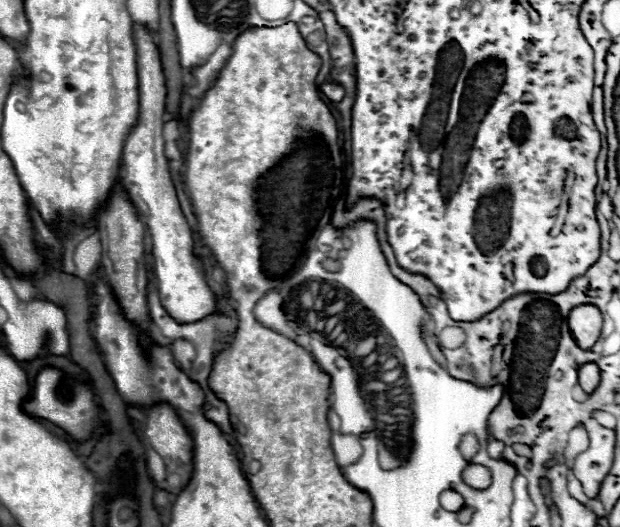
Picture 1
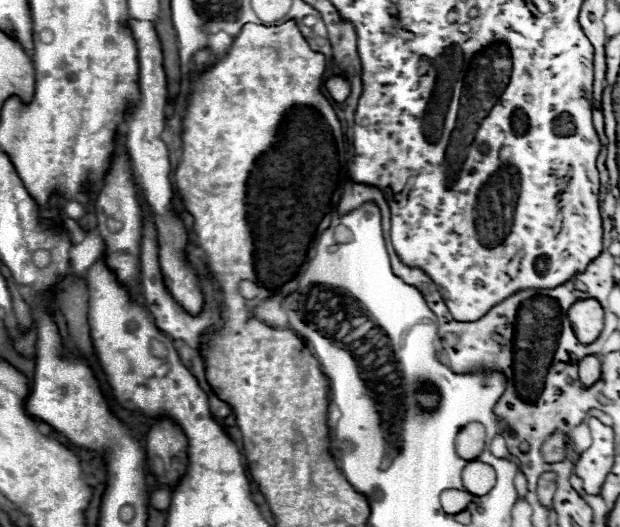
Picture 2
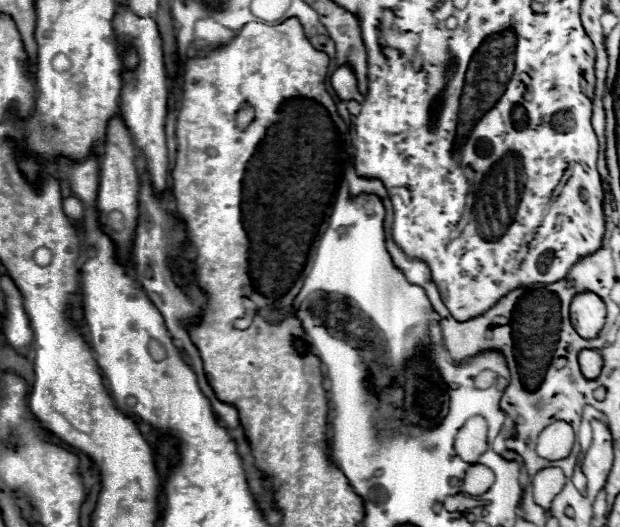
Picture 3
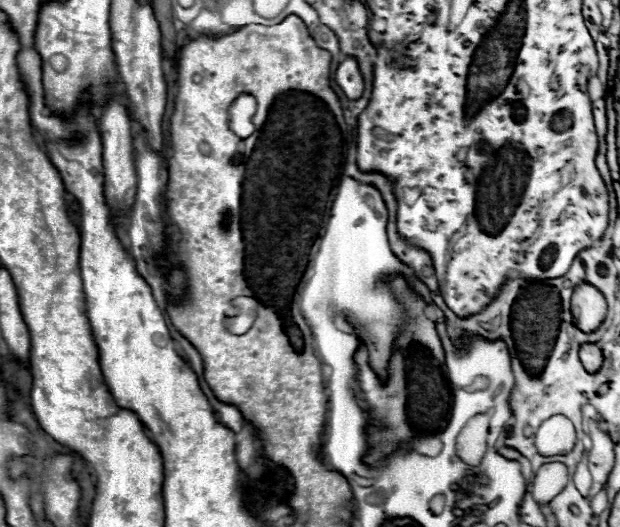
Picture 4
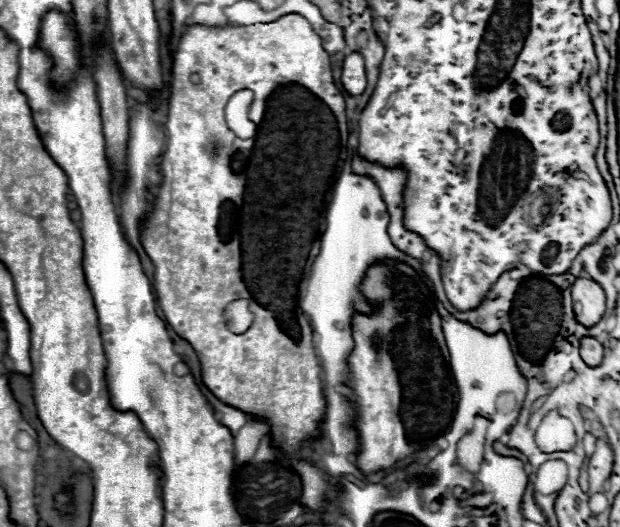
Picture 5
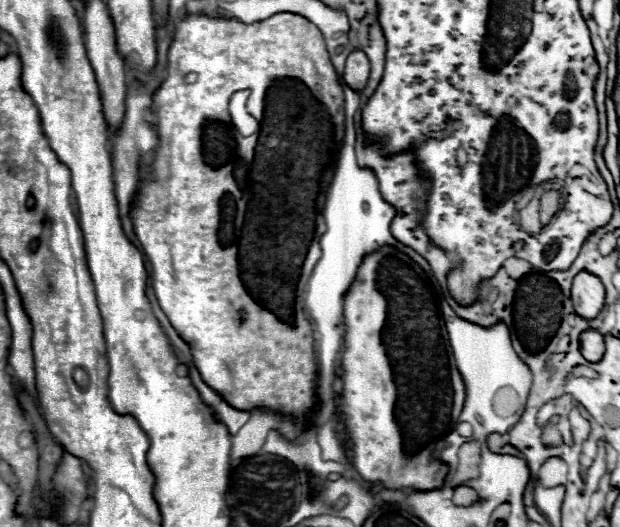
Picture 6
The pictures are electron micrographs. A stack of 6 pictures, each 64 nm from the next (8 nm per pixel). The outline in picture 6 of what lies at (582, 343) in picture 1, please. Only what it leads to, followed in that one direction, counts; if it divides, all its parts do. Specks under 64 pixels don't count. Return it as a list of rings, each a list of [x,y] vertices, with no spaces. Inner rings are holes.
[[[578,272],[572,280],[572,304],[582,318],[596,318],[604,306],[604,284],[590,272]]]

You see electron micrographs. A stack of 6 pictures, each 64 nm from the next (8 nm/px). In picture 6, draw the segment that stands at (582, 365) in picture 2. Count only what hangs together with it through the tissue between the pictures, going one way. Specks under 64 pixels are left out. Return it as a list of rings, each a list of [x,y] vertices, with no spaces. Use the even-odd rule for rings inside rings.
[[[588,328],[588,332],[580,334],[580,352],[586,360],[598,362],[604,354],[604,338],[600,332]]]

